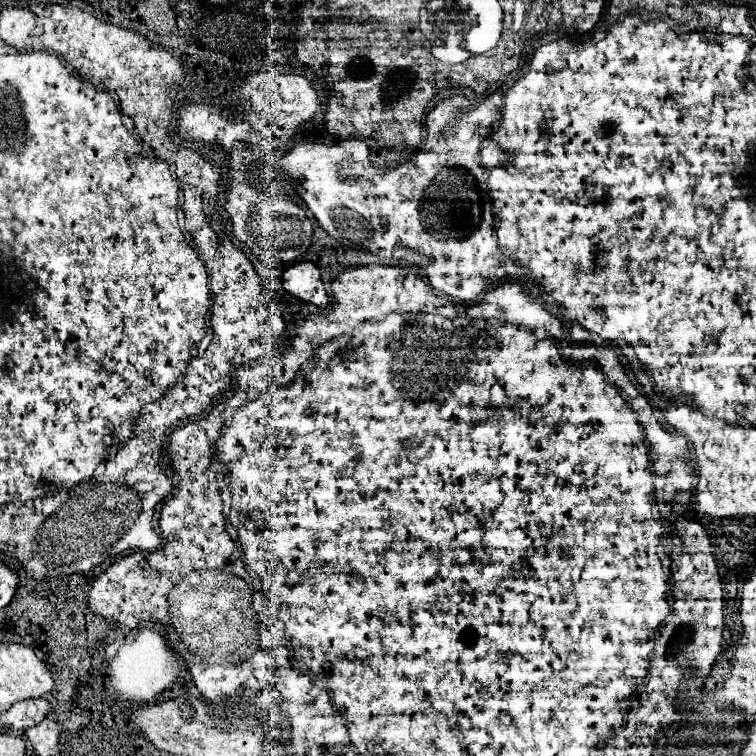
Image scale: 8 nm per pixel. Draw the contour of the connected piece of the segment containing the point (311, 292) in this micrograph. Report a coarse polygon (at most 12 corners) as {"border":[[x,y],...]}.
{"border":[[298,261],[282,275],[286,293],[316,307],[330,303],[320,271]]}

